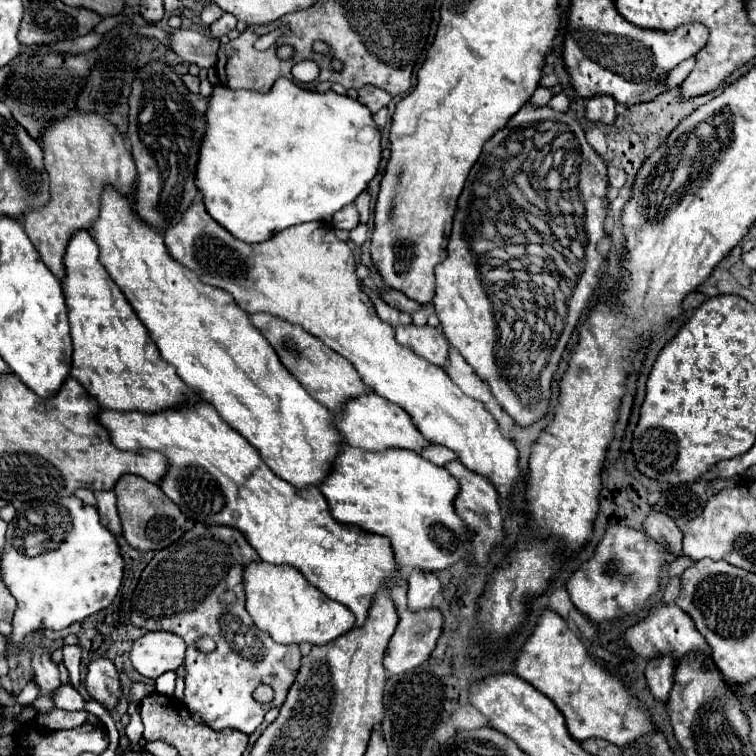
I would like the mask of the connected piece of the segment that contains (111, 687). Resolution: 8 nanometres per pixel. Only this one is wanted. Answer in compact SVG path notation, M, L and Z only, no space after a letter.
M96 657L88 665L88 675L84 681L88 695L102 703L106 709L114 709L122 695L122 685L118 679L116 665L106 657Z

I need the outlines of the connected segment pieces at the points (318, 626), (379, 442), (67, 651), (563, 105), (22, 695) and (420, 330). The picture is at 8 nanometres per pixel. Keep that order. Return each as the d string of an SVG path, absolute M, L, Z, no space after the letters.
M264 561L250 563L244 571L244 585L248 613L252 615L256 627L270 633L276 643L326 645L354 627L354 613L338 601L324 597L294 567L268 565Z
M376 393L362 395L362 397L348 401L342 417L334 415L334 423L340 429L340 433L346 437L348 445L360 447L360 449L366 449L366 451L410 449L414 453L422 453L422 449L432 445L430 441L424 439L424 435L420 435L420 431L416 429L416 425L410 419L410 415L406 415L406 411L402 407L392 405L388 399L384 399Z
M64 645L64 665L70 673L70 683L74 687L80 685L80 645Z
M561 91L552 97L548 105L555 111L566 112L570 106L570 99L563 91Z
M30 681L17 695L17 702L21 705L28 705L38 697L38 688L34 681Z
M410 323L408 327L396 329L396 339L402 345L412 347L420 357L438 367L442 367L448 361L448 341L444 339L440 327L430 327L430 325L416 327L414 323Z

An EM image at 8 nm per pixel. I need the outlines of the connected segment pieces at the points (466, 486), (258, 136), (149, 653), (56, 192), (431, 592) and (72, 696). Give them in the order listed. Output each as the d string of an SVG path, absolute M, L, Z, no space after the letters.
M452 461L446 465L448 473L452 477L456 477L460 481L460 493L456 497L456 513L462 517L462 521L476 533L472 537L472 549L474 549L474 561L478 565L484 565L488 559L490 549L504 539L502 533L502 515L500 515L500 503L498 503L498 493L492 487L492 483L488 483L488 479L484 479L482 475L476 475L474 471L468 471L460 461Z
M280 77L268 95L254 93L254 91L232 91L224 85L216 85L212 97L208 99L206 119L208 119L208 131L206 131L206 135L202 139L202 147L200 147L200 159L198 159L198 167L196 167L196 189L202 193L204 207L212 215L212 219L218 221L220 225L224 225L236 239L240 239L244 243L268 241L278 231L284 231L292 225L300 225L306 221L322 221L322 223L332 221L334 213L340 211L342 207L346 207L348 203L352 203L368 187L370 179L378 171L382 149L380 149L380 133L372 119L372 113L368 111L368 107L364 107L356 99L338 95L334 91L326 91L326 93L306 91L286 77Z
M166 631L144 633L130 649L130 661L134 669L146 679L156 679L166 671L176 671L184 661L184 641Z
M74 111L72 115L54 121L48 131L44 133L44 137L40 139L42 149L44 149L44 165L46 171L50 175L50 203L44 205L38 211L30 211L24 215L24 231L30 237L30 241L34 243L36 251L40 253L42 261L46 263L46 267L58 277L64 279L64 253L66 247L72 239L72 235L76 231L92 231L94 221L98 219L98 211L100 211L100 195L106 187L114 187L116 191L120 191L120 195L128 197L130 203L134 203L136 197L136 167L134 167L134 159L130 155L130 151L126 149L126 139L100 115L92 115L92 113L80 113Z
M420 569L412 571L408 583L410 583L408 603L410 603L410 609L414 609L414 611L432 607L434 595L440 593L440 589L442 589L442 585L434 573L420 571Z
M60 685L52 695L52 701L54 701L54 707L64 711L82 711L86 703L86 699L72 685Z

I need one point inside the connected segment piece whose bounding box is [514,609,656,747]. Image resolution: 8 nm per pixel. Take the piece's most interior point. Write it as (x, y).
(595, 703)

